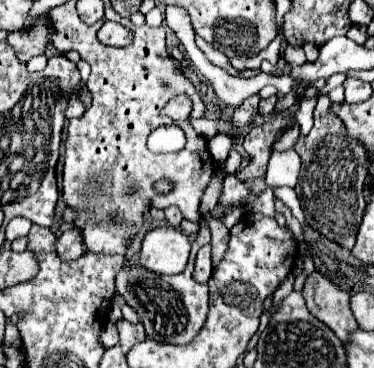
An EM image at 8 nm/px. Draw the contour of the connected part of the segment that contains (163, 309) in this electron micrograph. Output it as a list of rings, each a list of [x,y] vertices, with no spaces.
[[[200,209],[200,231],[196,239],[191,243],[191,251],[188,265],[178,275],[158,275],[152,271],[146,271],[142,267],[130,267],[130,271],[120,271],[116,277],[116,293],[122,295],[122,299],[136,309],[140,321],[146,327],[146,335],[160,343],[172,343],[172,345],[186,345],[200,333],[204,327],[204,321],[208,317],[210,297],[208,297],[208,285],[200,285],[192,279],[192,269],[199,249],[210,243],[210,229],[203,218]]]

